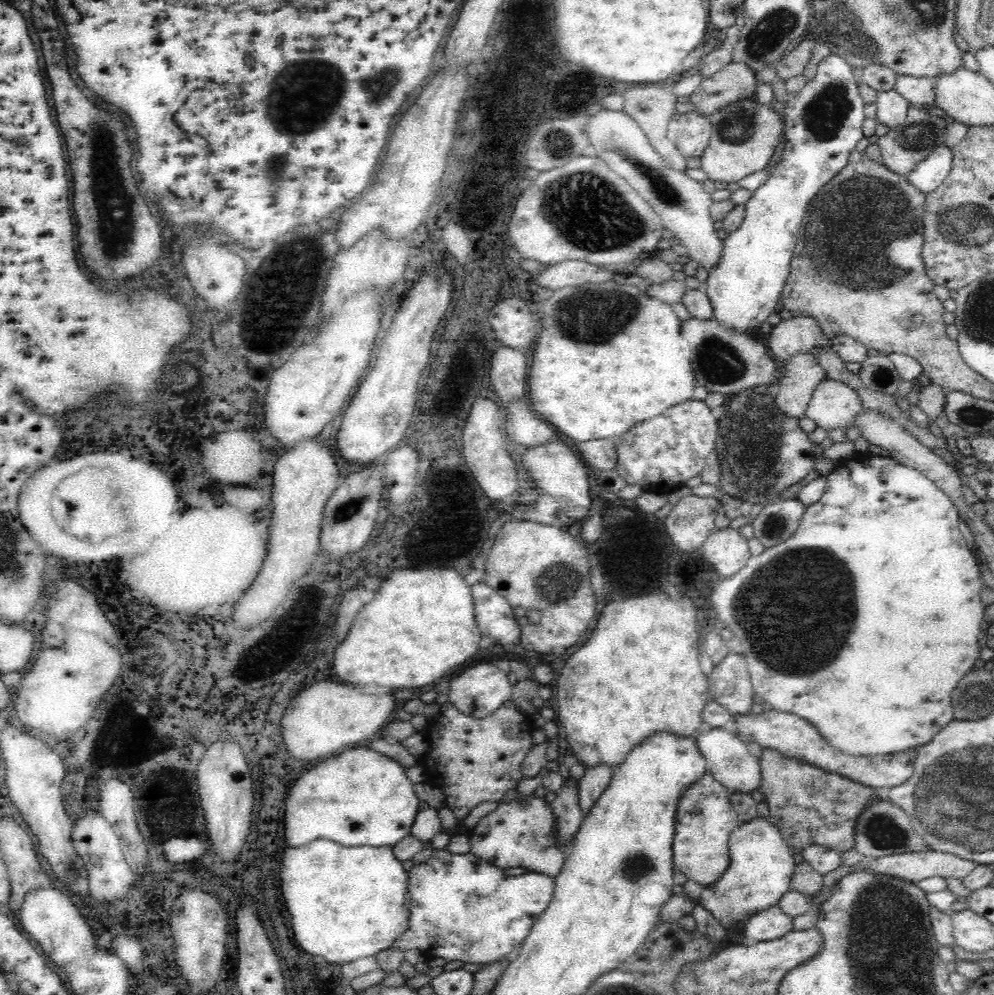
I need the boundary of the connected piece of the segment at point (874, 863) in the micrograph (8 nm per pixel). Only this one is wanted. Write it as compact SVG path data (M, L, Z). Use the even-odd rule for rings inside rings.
M928 850L867 860L866 870L881 876L900 877L912 883L932 876L950 878L957 882L971 874L976 866L973 861L959 858L944 850Z

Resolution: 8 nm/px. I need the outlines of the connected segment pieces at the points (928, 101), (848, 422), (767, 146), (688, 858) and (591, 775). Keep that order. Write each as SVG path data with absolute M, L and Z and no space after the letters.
M898 75L893 89L914 107L930 107L934 105L933 86L932 77Z
M826 378L824 381L820 381L817 388L814 390L812 399L809 401L809 405L805 412L805 418L814 421L817 427L820 427L827 432L831 429L842 429L842 431L844 431L849 427L853 427L855 419L862 412L862 401L854 389L844 384L844 382Z
M755 95L750 99L732 102L708 118L712 123L712 132L700 162L712 182L738 182L752 172L767 169L783 123L781 116L771 106L760 104Z
M710 772L690 784L678 800L675 838L673 840L673 864L676 872L683 873L702 886L713 885L728 869L729 841L734 830L741 825L738 813L730 798L731 792Z
M605 764L585 769L583 776L577 780L578 804L584 813L594 806L596 800L608 788L614 772L614 766Z

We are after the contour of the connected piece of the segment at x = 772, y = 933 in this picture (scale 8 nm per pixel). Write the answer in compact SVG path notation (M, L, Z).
M770 906L743 922L744 934L754 940L774 940L793 929L792 920L793 917L784 914L778 906Z

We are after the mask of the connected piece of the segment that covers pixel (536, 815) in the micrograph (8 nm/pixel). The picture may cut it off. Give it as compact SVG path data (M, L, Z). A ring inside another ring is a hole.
M534 793L529 796L518 795L513 801L507 803L498 801L498 808L483 816L475 828L468 831L468 836L471 845L469 852L497 868L506 870L524 866L529 871L552 877L555 877L563 868L573 843L573 841L560 843L556 835L555 818L551 805L545 801L545 797L536 797Z

